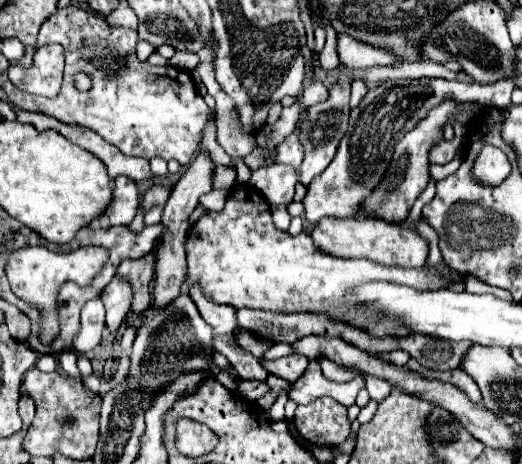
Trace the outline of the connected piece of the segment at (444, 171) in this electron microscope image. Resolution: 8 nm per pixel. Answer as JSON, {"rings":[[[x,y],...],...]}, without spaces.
{"rings":[[[458,152],[458,156],[456,156],[452,162],[444,164],[444,166],[434,166],[434,164],[430,164],[430,176],[432,176],[432,180],[442,180],[442,178],[450,176],[452,172],[456,172],[458,166],[460,166],[460,162],[462,162],[462,158],[464,158],[464,154]]]}

